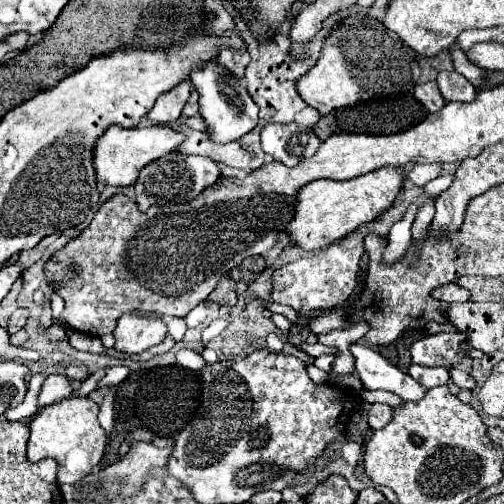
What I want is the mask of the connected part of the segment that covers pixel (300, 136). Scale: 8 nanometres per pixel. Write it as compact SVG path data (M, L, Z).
M273 123L261 129L263 151L287 167L295 167L297 163L309 159L319 149L319 145L319 137L311 129L299 127L297 123Z

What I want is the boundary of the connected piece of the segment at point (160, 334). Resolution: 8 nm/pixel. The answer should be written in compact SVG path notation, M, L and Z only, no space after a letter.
M121 315L113 331L115 351L143 353L149 347L159 345L167 335L167 327L159 319Z

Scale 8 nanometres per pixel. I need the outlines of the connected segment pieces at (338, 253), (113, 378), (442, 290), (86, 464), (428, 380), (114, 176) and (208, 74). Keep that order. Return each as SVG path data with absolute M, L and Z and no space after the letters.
M363 229L353 231L349 237L327 247L325 251L319 251L311 257L279 267L273 275L273 293L271 293L273 303L289 305L297 313L341 307L349 299L353 289L357 287L359 259L363 255L363 233L361 231Z
M121 365L121 367L111 367L111 369L107 371L107 375L99 381L99 385L97 385L97 387L105 387L105 385L119 385L123 379L127 379L127 377L129 377L129 373L131 373L131 369L129 369L129 367L125 367L125 365Z
M449 283L449 285L439 285L437 289L433 289L431 293L435 299L439 301L447 301L447 303L453 303L453 301L467 301L469 299L469 291L455 285L455 283Z
M67 397L53 405L41 407L29 421L29 441L27 441L27 458L37 462L51 457L59 463L57 479L59 483L75 483L91 473L91 469L101 461L107 439L105 431L97 421L99 405L89 397Z
M413 363L409 367L409 375L417 379L421 385L425 385L427 389L437 387L437 385L447 385L449 381L449 373L445 367L419 367Z
M111 125L99 139L97 145L93 145L93 169L97 175L97 181L113 187L133 185L139 177L139 171L153 159L159 159L171 151L177 149L177 145L183 141L183 135L173 131L167 125L151 125L151 127L133 127L123 129L119 125Z
M217 59L209 61L205 69L193 69L189 73L189 81L199 93L199 113L203 115L207 123L207 133L217 141L217 143L227 143L243 137L257 125L257 105L253 97L249 95L247 87L241 85L239 77L235 77L225 65L221 65Z

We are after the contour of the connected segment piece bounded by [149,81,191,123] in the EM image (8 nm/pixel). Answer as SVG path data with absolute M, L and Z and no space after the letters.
M181 81L181 85L177 85L171 91L163 93L155 101L155 107L149 111L149 119L153 119L155 123L171 123L171 121L177 121L181 117L183 105L189 99L189 91L191 91L189 81Z

